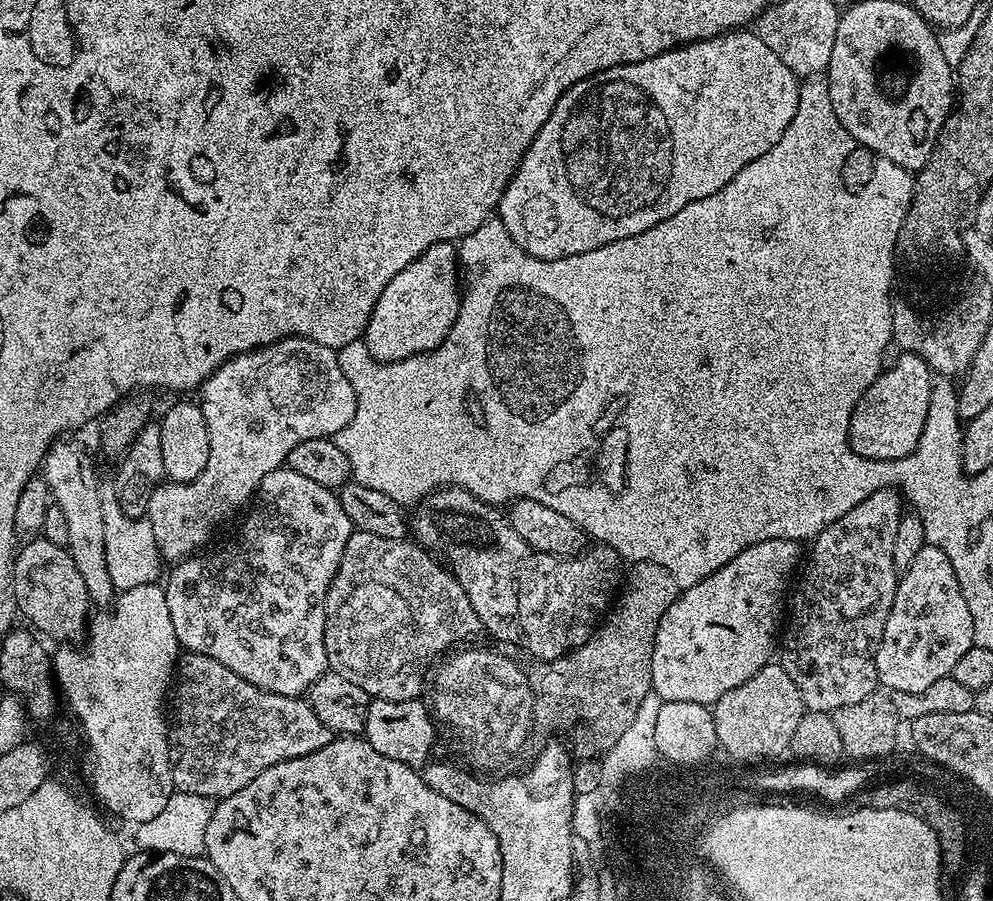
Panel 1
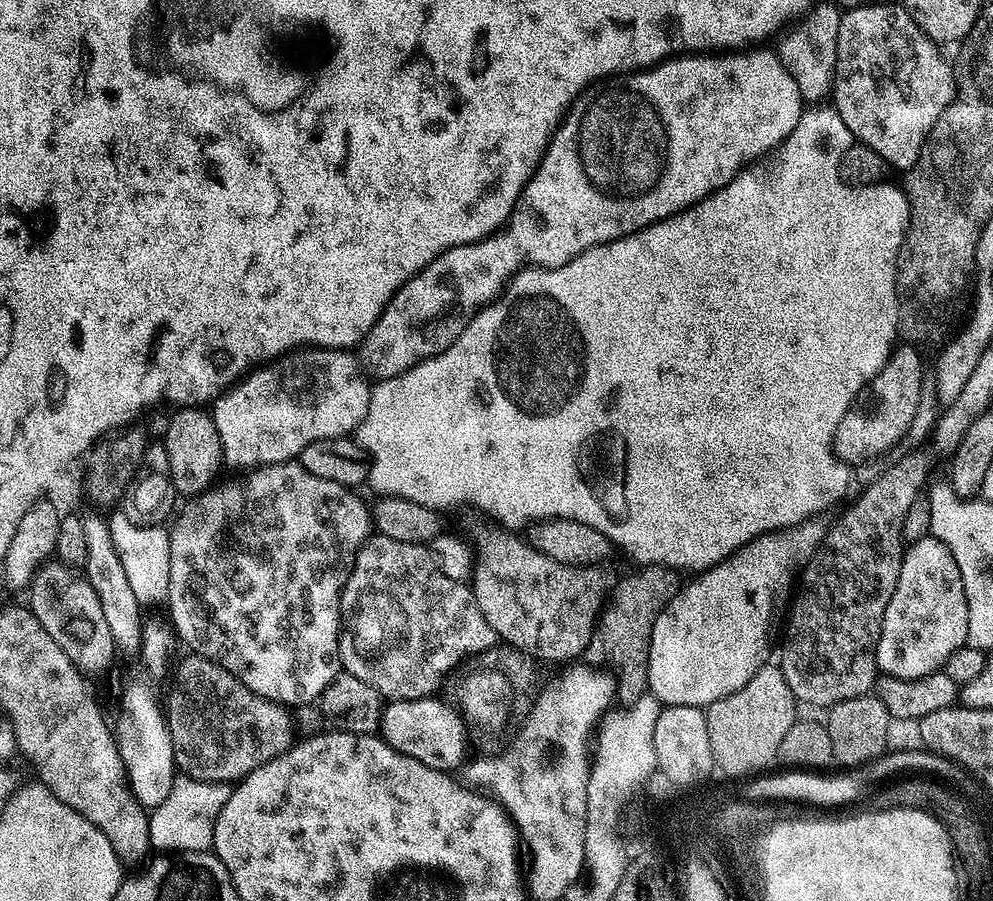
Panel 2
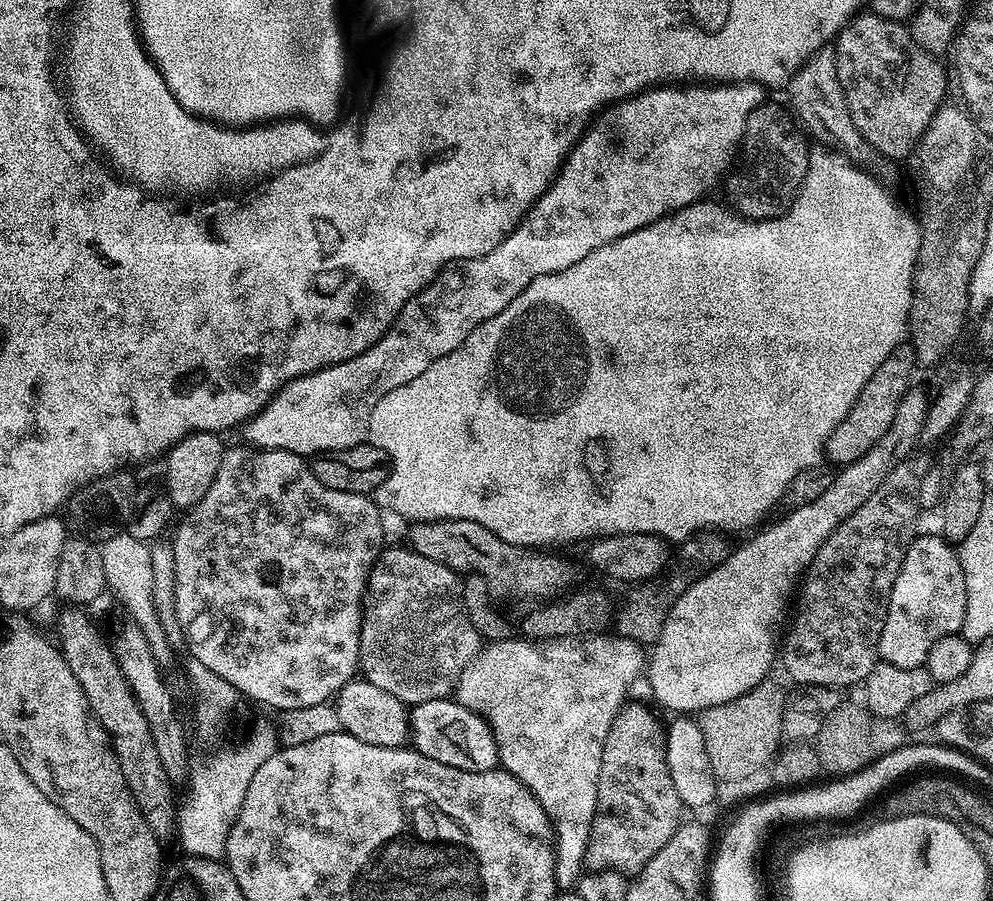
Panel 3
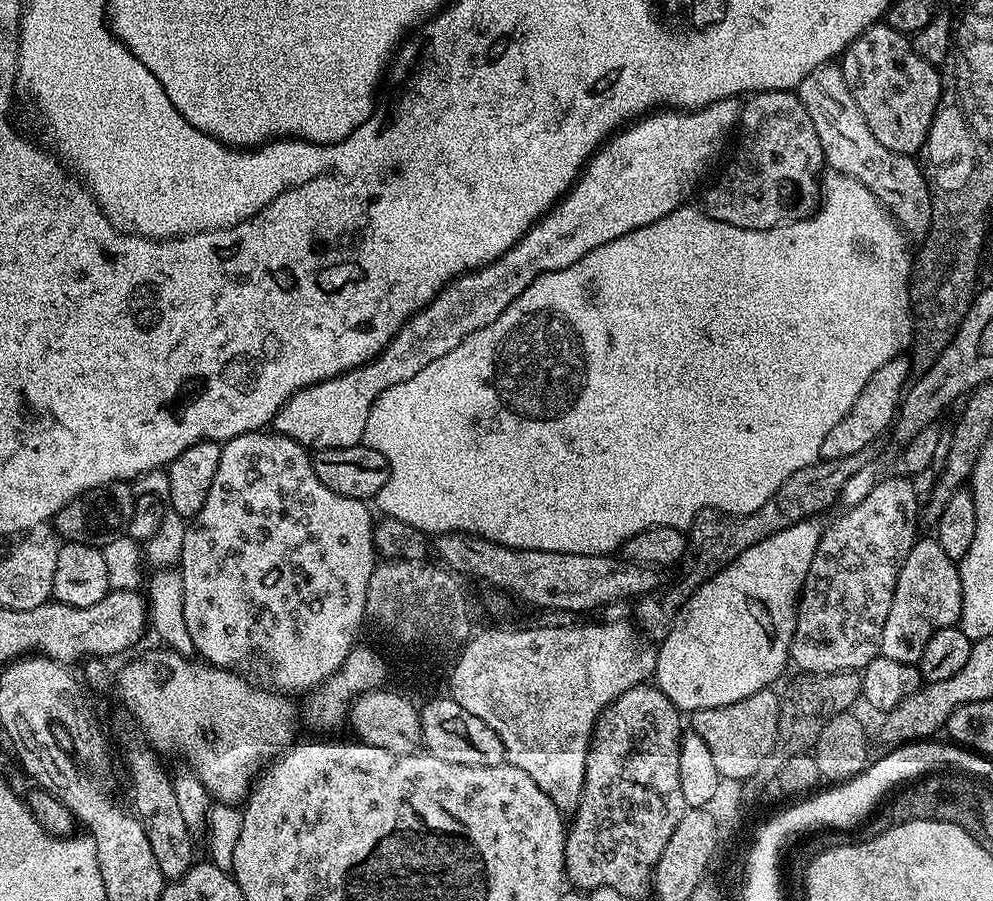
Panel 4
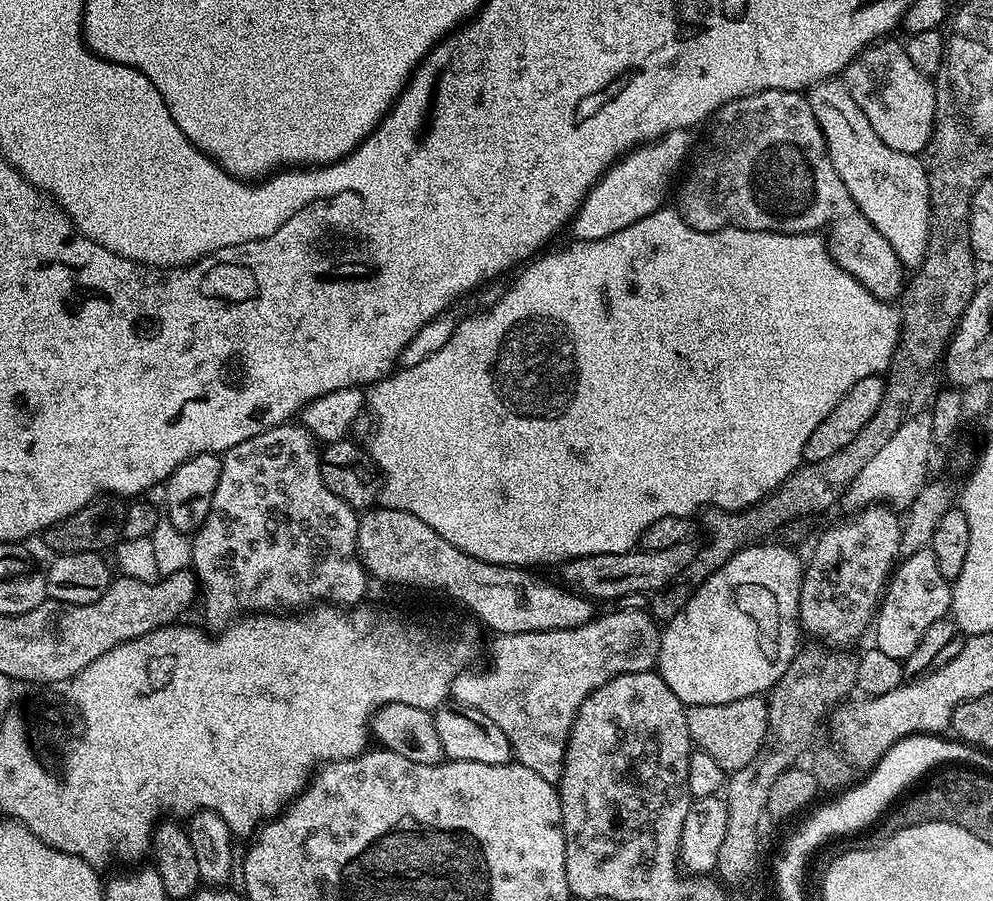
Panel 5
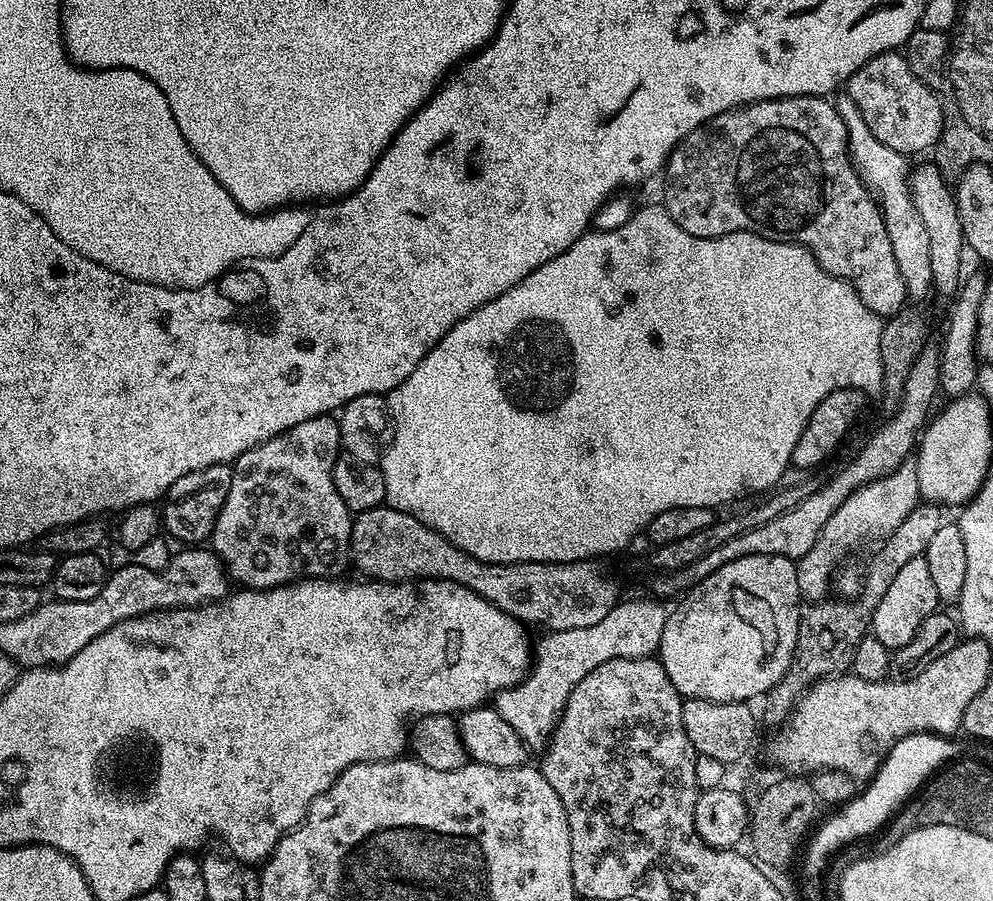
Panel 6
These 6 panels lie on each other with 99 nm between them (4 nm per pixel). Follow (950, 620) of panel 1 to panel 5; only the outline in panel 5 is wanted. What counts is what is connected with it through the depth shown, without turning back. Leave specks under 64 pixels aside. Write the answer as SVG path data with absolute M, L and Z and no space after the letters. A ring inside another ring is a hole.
M931 547L918 550L913 556L903 557L884 589L880 607L874 617L874 647L901 662L914 654L914 646L922 642L922 634L930 630L934 621L943 620L949 615L952 590L953 585L938 570L938 562Z

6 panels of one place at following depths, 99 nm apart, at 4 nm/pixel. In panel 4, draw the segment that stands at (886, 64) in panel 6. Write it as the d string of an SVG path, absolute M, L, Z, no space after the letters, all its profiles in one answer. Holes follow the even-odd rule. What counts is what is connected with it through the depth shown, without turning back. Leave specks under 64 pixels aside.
M886 22L872 24L844 51L839 61L844 71L846 86L858 102L858 110L862 110L862 118L866 118L866 126L874 130L874 138L886 146L886 150L901 152L903 156L912 156L923 148L932 119L936 117L941 93L941 73L937 65L926 62L916 53L911 39L905 33L890 27Z

